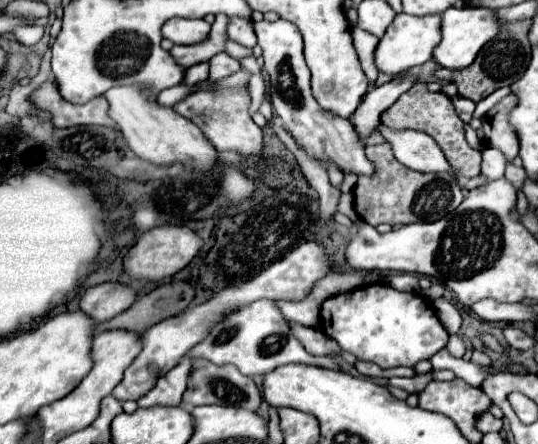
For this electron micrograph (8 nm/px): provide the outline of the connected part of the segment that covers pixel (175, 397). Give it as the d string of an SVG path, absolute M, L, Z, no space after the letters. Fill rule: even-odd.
M182 357L176 367L172 367L164 377L158 379L156 387L148 395L138 399L138 407L148 409L154 405L166 405L166 407L180 405L190 371L192 371L192 361Z

